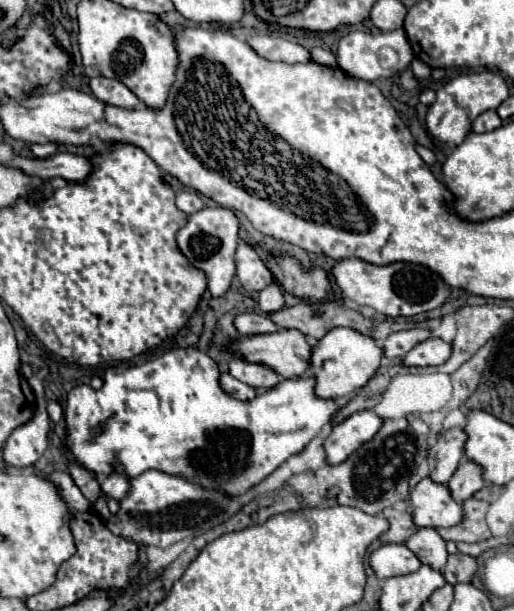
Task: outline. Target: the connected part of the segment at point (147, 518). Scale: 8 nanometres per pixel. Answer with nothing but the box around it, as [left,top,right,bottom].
[108,469,244,549]

